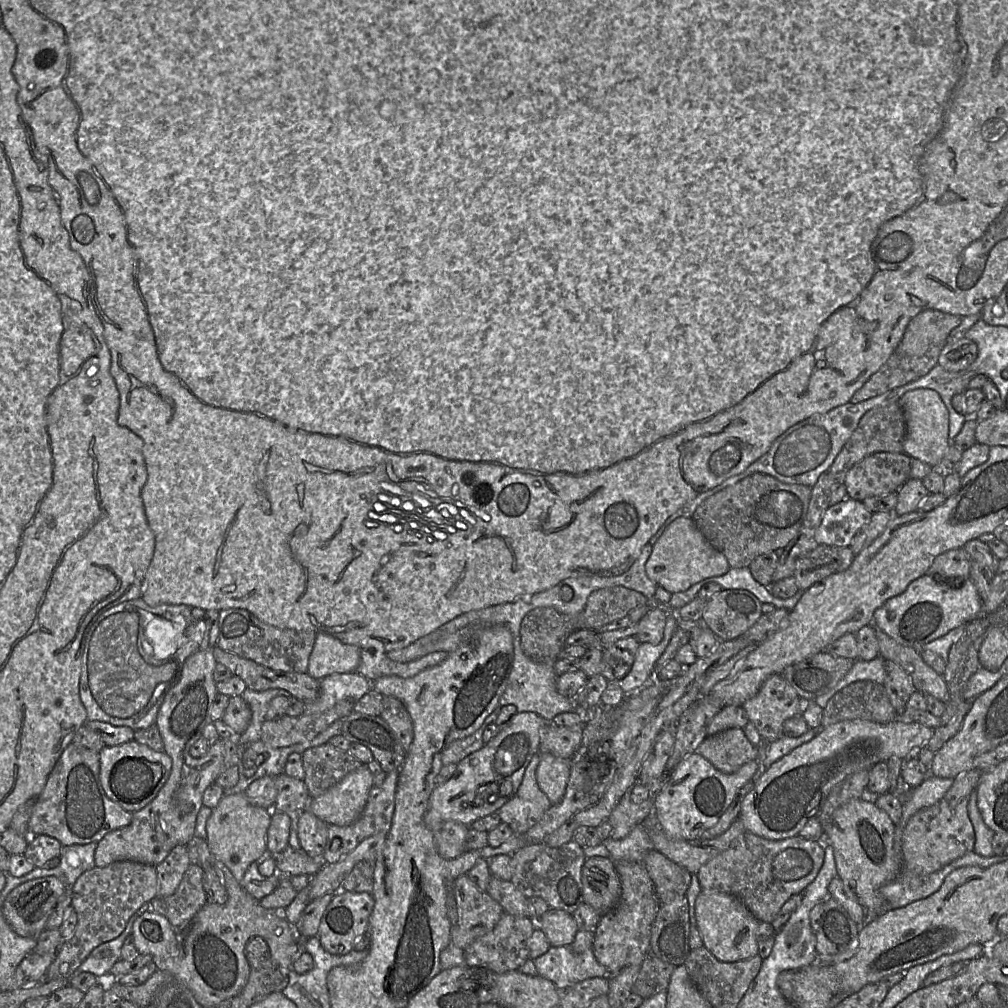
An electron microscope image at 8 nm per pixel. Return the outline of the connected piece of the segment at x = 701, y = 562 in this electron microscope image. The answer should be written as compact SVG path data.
M679 517L654 544L645 569L650 580L673 594L686 591L704 579L724 575L730 566L726 557L703 536L692 518Z

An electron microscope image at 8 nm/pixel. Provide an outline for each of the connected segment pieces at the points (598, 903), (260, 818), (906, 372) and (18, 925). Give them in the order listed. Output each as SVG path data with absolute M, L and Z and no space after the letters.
M593 856L582 867L583 902L601 916L613 910L621 896L621 882L609 857Z
M237 793L224 795L207 820L206 841L212 856L222 861L240 884L248 867L268 855L267 831L271 814L272 809L252 805L245 793Z
M926 310L913 317L889 359L855 392L850 402L854 404L862 402L925 376L937 365L950 332L961 324L962 318L938 310Z
M53 876L26 881L7 895L3 915L19 936L37 937L46 929L50 914L68 889Z

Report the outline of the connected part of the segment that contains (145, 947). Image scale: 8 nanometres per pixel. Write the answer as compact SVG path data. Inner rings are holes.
M142 909L136 915L131 937L140 954L151 955L157 966L161 961L178 954L179 936L166 917Z

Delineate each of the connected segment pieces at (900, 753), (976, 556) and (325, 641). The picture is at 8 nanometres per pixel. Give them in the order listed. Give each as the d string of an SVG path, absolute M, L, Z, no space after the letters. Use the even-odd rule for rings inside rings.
M896 719L888 723L846 720L819 729L810 741L775 761L745 794L738 819L746 832L769 840L798 835L811 819L818 818L831 789L847 776L870 770L892 756L904 759L933 735L934 729L918 722Z
M978 539L968 541L963 548L969 556L969 579L974 583L983 601L987 598L991 582L998 573L1000 560L993 554L988 544Z
M318 633L309 658L307 673L321 680L334 673L355 672L360 663L360 648L339 639Z

